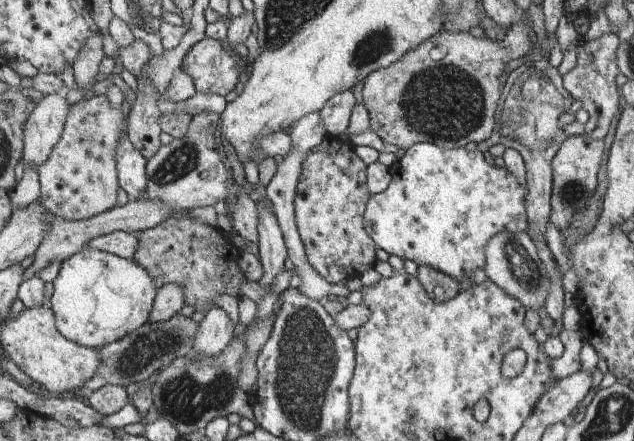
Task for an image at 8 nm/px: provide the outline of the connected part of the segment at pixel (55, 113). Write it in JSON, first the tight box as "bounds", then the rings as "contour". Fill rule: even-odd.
{"bounds":[23,92,68,169],"contour":[[[65,92],[47,94],[35,104],[35,109],[28,115],[23,128],[23,168],[37,169],[49,155],[55,143],[60,138],[64,121],[68,112],[68,102]]]}

